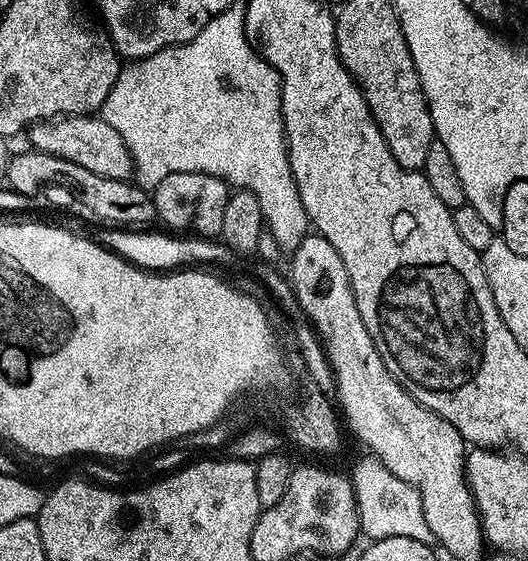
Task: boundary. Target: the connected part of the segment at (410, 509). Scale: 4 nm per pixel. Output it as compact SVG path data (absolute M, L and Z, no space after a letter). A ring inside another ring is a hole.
M376 455L365 456L351 470L353 492L357 498L357 511L361 514L361 535L369 541L387 537L411 537L411 541L434 542L431 529L427 529L427 517L423 517L423 501L417 490L407 481L399 481L391 469L383 465Z

